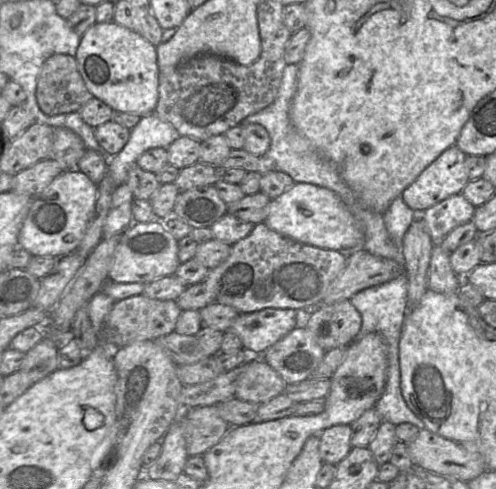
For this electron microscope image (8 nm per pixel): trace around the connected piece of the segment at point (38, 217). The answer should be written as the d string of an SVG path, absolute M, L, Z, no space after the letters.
M78 169L65 170L36 197L18 236L18 244L33 256L62 257L77 250L92 216L98 186Z

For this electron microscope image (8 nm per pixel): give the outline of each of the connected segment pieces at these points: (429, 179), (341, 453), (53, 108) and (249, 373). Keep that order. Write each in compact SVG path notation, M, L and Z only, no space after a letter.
M452 145L444 150L422 171L417 179L402 192L401 196L404 202L419 215L442 200L454 194L462 193L463 188L470 181L465 166L466 156L457 145Z
M338 424L319 434L319 452L323 463L337 465L350 452L352 429L349 424Z
M54 54L44 61L37 79L36 99L40 109L46 115L77 112L92 97L78 70L76 57L68 54Z
M261 356L251 357L238 379L235 397L260 405L283 393L286 386L281 376Z

